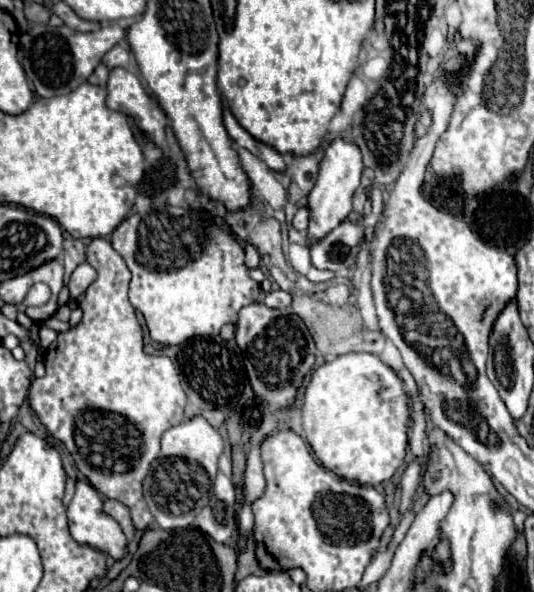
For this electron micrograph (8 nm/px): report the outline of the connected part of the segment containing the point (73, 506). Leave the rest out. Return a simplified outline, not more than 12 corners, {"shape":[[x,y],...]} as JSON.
{"shape":[[77,480],[67,508],[77,542],[111,558],[127,550],[119,524],[103,512],[99,492]]}

